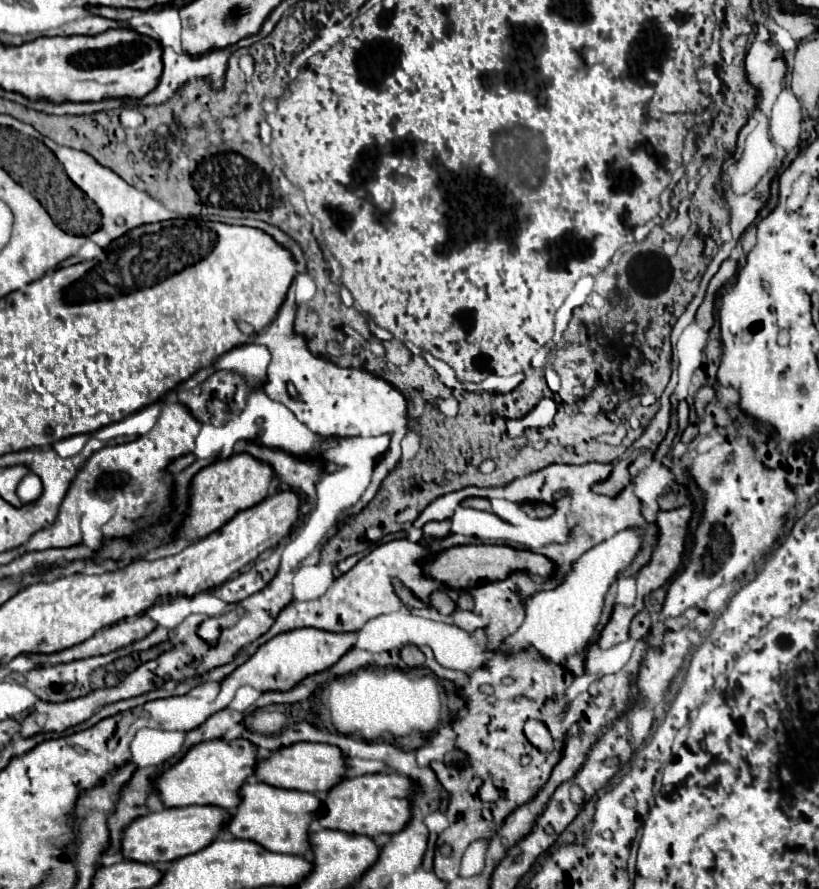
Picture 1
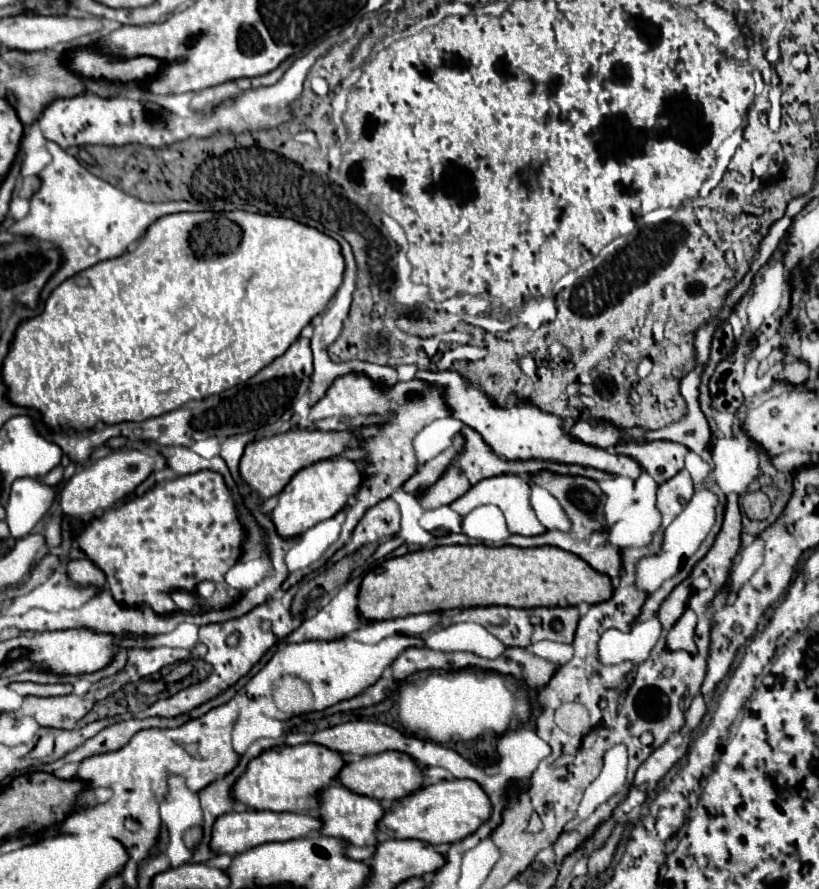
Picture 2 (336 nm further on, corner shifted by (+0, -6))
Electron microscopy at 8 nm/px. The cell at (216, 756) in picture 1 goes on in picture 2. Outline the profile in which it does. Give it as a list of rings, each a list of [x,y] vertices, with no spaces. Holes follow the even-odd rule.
[[[298,744],[298,746],[276,746],[264,750],[258,758],[252,758],[242,776],[232,786],[232,800],[246,804],[252,810],[272,812],[306,812],[316,810],[316,792],[328,786],[340,768],[344,766],[338,752],[332,752],[320,744]]]

